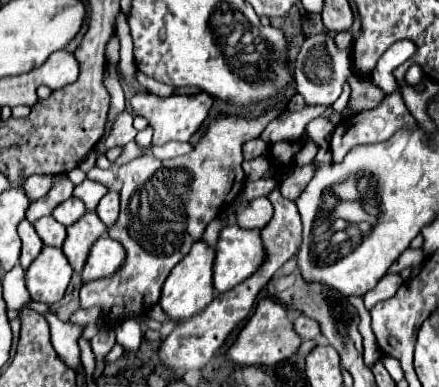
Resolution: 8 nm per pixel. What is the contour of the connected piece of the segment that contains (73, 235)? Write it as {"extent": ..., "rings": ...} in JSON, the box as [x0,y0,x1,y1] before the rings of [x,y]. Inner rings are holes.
{"extent":[63,211,107,273],"rings":[[[87,211],[79,221],[67,227],[67,239],[63,243],[63,253],[67,255],[75,273],[83,269],[91,245],[107,231],[107,225],[97,217],[95,211]]]}

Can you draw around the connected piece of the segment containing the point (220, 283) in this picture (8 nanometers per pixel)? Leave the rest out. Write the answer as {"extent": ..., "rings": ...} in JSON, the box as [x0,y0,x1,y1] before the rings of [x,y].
{"extent":[213,223,263,293],"rings":[[[227,223],[215,245],[213,263],[213,287],[223,293],[237,283],[245,281],[259,269],[263,261],[263,245],[259,229],[241,229],[235,223]]]}

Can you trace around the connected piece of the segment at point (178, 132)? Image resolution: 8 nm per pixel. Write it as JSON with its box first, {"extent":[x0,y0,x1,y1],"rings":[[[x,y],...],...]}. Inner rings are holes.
{"extent":[131,91,213,145],"rings":[[[145,91],[145,93],[135,93],[131,97],[133,115],[147,117],[149,125],[153,125],[153,131],[155,131],[153,145],[163,145],[167,141],[189,141],[191,135],[205,121],[211,105],[213,105],[213,99],[205,91],[199,91],[193,95],[171,95],[171,97],[157,97],[157,95]]]}

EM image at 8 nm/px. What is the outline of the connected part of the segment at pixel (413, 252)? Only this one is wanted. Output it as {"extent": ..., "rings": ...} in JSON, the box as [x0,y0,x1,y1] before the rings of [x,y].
{"extent":[389,249,423,273],"rings":[[[407,249],[391,267],[389,267],[389,273],[401,273],[403,269],[409,269],[417,263],[423,261],[423,249]]]}

